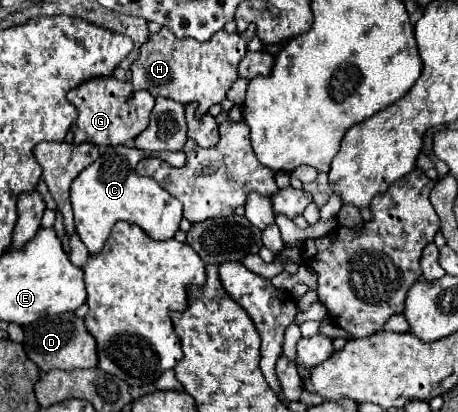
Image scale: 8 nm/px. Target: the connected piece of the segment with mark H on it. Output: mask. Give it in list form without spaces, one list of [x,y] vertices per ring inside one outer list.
[[[162,27],[158,33],[152,33],[144,47],[140,47],[140,57],[132,63],[132,85],[134,91],[146,89],[154,97],[162,95],[174,99],[182,105],[196,101],[198,115],[206,115],[214,103],[226,99],[228,89],[238,79],[238,63],[246,55],[248,39],[240,33],[218,31],[208,41],[200,43],[196,39],[176,39],[172,31]]]

